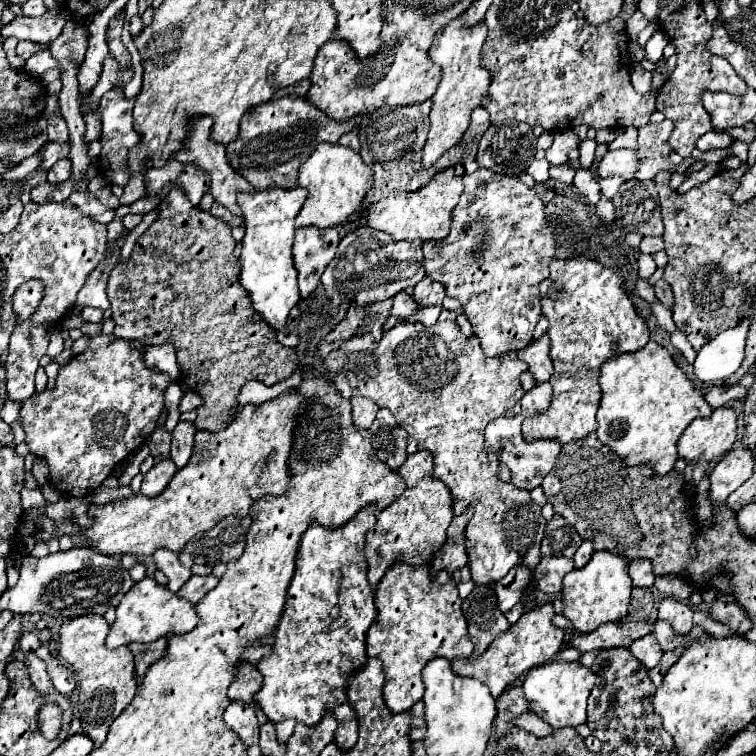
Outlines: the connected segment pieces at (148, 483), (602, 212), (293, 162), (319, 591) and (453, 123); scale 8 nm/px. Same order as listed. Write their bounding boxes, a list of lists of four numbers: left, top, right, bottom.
[[141,458,177,498],[596,196,615,222],[227,96,355,188],[255,504,377,742],[421,18,491,168]]

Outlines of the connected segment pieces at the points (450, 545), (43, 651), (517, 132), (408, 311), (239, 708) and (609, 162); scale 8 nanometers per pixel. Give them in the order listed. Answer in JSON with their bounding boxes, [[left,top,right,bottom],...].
[[439,508,473,574],[35,646,75,694],[477,120,537,176],[393,292,421,318],[223,702,259,746],[599,148,637,180]]

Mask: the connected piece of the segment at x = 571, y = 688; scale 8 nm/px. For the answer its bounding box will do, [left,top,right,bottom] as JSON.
[523,662,597,728]

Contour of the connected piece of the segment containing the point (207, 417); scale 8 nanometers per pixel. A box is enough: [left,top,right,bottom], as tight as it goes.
[107,188,299,430]

